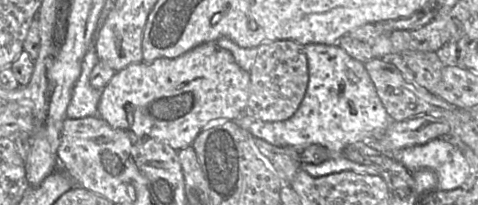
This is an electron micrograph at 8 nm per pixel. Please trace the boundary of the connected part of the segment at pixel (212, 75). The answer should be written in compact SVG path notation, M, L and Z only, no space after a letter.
M216 41L203 43L176 58L157 58L153 62L132 63L122 70L116 71L109 83L101 89L101 98L98 104L97 116L115 128L125 129L140 137L151 137L167 143L179 151L191 146L197 135L207 126L217 123L218 120L236 120L246 111L250 90L250 74L243 70L235 61L233 55L217 45Z

